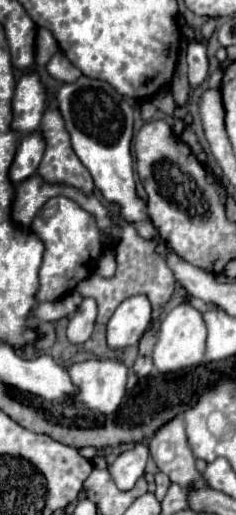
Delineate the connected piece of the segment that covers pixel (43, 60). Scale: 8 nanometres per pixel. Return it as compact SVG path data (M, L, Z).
M39 28L39 32L37 32L35 64L37 64L37 66L45 66L57 50L59 50L59 44L55 42L53 34L51 34L47 28Z

